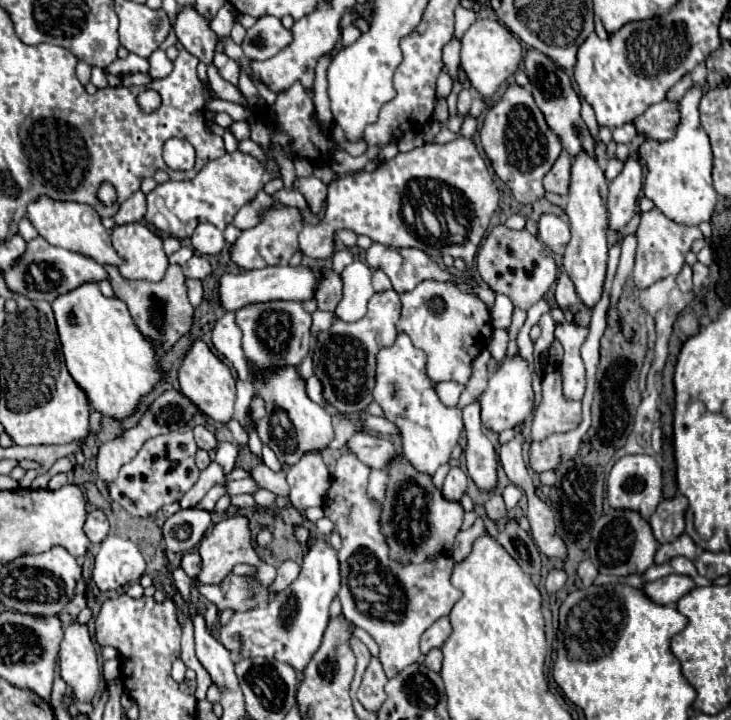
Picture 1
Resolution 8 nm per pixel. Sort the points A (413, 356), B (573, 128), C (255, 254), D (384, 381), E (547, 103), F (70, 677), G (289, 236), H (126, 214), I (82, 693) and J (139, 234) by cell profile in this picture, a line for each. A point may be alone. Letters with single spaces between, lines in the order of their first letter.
A D
B E
C G
F I
H
J

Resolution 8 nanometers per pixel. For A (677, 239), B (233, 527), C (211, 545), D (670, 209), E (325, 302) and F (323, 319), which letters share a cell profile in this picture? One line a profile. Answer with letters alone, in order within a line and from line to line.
A
B C
D
E
F

